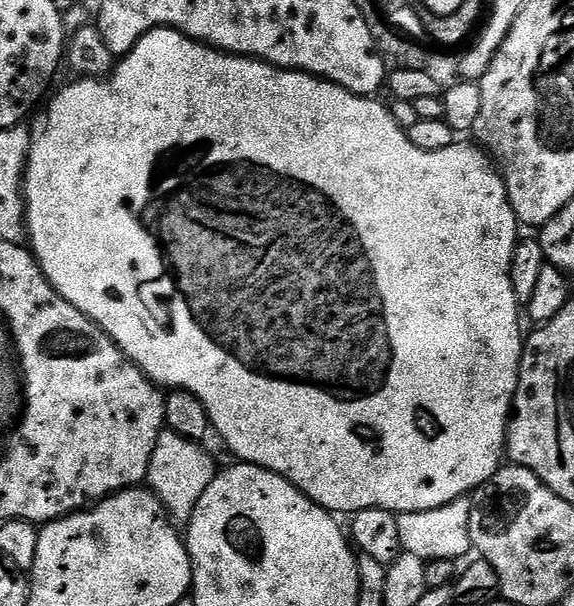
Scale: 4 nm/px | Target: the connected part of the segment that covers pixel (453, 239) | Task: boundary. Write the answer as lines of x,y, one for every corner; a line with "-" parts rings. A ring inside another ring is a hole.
154,27
152,31
146,31
135,42
131,52
116,62
110,75
79,77
76,80
76,83
61,88
55,96
50,96
51,104
50,99
46,104
47,120
39,132
34,132
27,154
27,170
23,172
23,201
29,247
55,291
61,293
61,297
65,297
69,305
81,309
85,317
94,321
121,348
123,354
143,370
152,383
163,389
193,393
197,401
205,405
207,422
213,428
214,434
216,431
223,438
224,445
236,455
236,460
264,467
285,477
317,506
332,513
354,513
374,507
396,513
437,509
441,505
449,505
454,499
470,496
499,472
505,459
507,421
511,417
511,403
515,399
519,362
525,342
525,331
519,328
521,304
513,293
511,280
511,262
515,245
521,238
521,224
509,205
502,178
497,177
494,170
487,171
489,159
486,154
480,153
473,145
469,148
456,145
441,149
437,153
417,149
417,145
409,141
406,130
399,127
397,121
393,121
390,110
384,104
382,107
378,103
378,98
354,95
328,79
318,79
317,76
307,75
303,71
287,71
284,67
274,67
262,59
228,55
225,51
218,51
216,47
208,47
198,39
182,35
171,27

